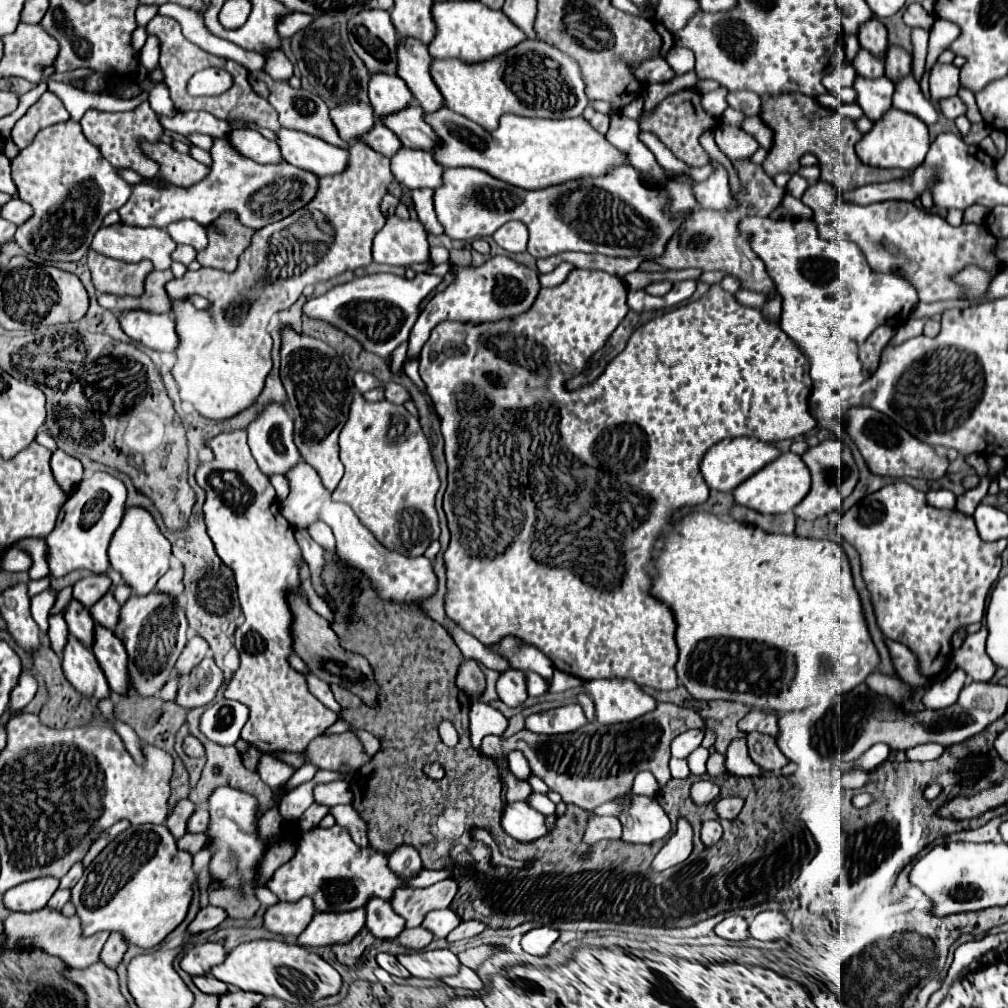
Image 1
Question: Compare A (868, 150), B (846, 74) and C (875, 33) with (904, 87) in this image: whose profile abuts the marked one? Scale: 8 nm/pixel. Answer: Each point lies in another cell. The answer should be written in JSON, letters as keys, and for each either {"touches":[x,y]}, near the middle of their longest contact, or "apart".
{"A":{"touches":[912,114]},"B":"apart","C":"apart"}

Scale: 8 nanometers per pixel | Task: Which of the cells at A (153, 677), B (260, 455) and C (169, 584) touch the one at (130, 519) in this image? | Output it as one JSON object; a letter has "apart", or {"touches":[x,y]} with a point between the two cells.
{"A":{"touches":[143,594]},"B":"apart","C":{"touches":[162,575]}}

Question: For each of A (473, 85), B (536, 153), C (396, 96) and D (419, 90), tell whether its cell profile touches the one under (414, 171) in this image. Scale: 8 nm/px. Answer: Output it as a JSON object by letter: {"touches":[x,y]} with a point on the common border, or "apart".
{"A":"apart","B":{"touches":[437,160]},"C":"apart","D":"apart"}

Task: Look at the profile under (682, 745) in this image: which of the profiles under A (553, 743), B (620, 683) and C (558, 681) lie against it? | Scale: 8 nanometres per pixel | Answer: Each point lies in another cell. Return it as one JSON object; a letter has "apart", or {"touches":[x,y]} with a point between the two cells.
{"A":{"touches":[672,740]},"B":"apart","C":"apart"}

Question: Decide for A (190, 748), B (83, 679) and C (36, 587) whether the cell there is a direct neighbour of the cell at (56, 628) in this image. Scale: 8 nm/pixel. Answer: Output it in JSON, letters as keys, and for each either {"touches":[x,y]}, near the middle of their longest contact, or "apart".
{"A":"apart","B":{"touches":[64,645]},"C":"apart"}

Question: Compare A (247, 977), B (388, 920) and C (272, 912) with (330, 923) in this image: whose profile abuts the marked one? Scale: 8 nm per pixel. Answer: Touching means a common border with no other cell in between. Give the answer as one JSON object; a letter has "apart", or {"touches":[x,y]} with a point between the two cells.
{"A":{"touches":[301,945]},"B":{"touches":[364,917]},"C":{"touches":[305,926]}}

